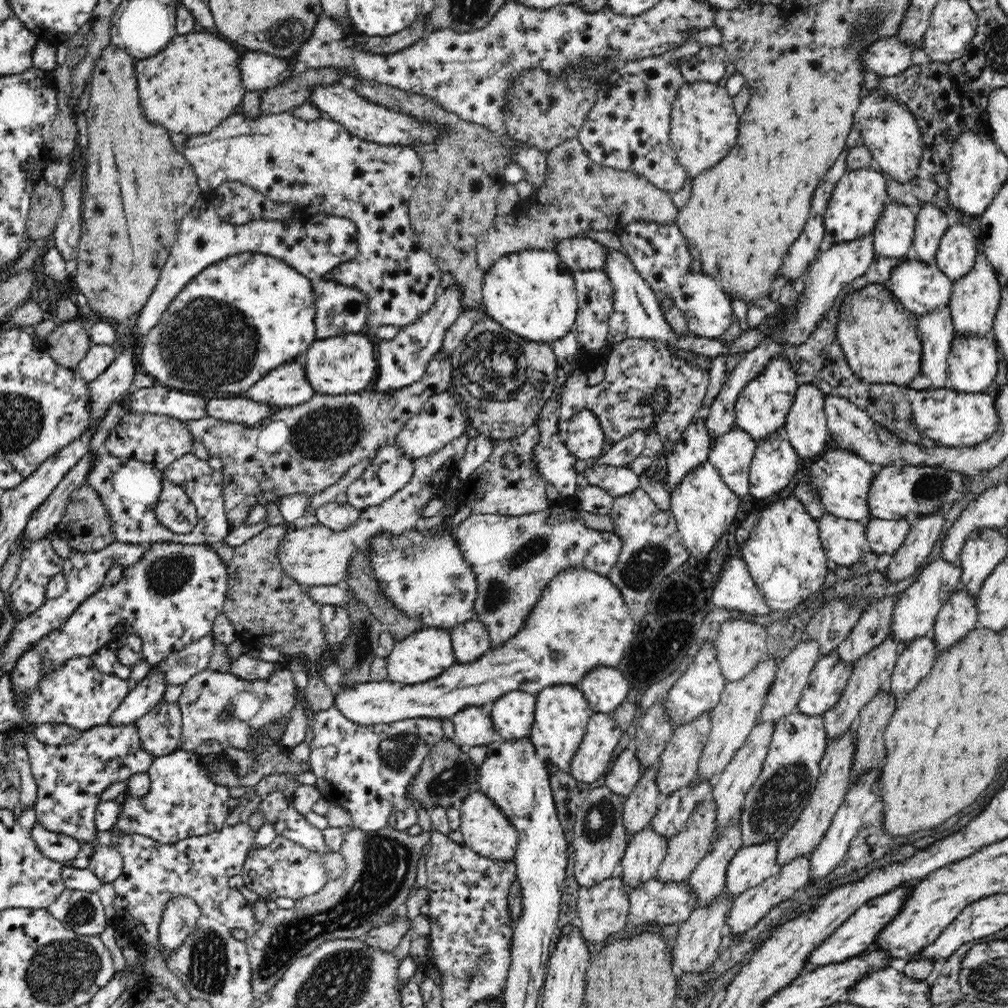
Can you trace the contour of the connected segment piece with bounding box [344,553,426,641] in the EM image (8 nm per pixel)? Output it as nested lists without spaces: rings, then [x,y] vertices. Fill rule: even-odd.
[[[356,553],[352,557],[349,574],[350,578],[344,580],[344,583],[349,585],[357,594],[357,598],[365,603],[380,622],[383,622],[397,641],[426,628],[421,620],[408,616],[383,593],[373,575],[371,559],[364,553]]]

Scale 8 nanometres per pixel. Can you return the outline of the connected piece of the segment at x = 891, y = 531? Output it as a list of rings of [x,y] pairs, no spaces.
[[[872,519],[866,522],[867,549],[878,557],[882,554],[892,556],[904,544],[910,527],[907,519]]]

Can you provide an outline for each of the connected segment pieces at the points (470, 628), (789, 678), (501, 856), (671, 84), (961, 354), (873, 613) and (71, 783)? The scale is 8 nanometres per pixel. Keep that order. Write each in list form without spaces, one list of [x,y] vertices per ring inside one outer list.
[[[468,621],[451,630],[456,663],[476,662],[491,648],[488,629],[480,621]]]
[[[806,640],[798,644],[793,652],[778,664],[774,682],[766,694],[757,723],[776,723],[797,707],[819,658],[818,643]]]
[[[480,791],[470,793],[458,806],[461,816],[459,830],[463,834],[465,846],[476,855],[498,861],[514,861],[518,845],[518,831],[504,817],[504,813],[492,802],[492,799]]]
[[[714,27],[704,31],[700,36],[688,39],[676,50],[618,65],[614,71],[608,74],[600,84],[600,88],[596,90],[596,102],[590,108],[587,119],[584,120],[577,136],[592,162],[619,172],[632,172],[639,177],[648,179],[650,183],[656,185],[656,188],[671,194],[678,192],[689,176],[678,162],[675,148],[671,145],[670,140],[672,105],[680,88],[685,86],[678,62],[688,60],[701,48],[721,46],[721,42],[722,33],[720,33],[720,29]]]
[[[955,336],[947,362],[949,388],[968,394],[984,393],[998,372],[998,347],[990,336]]]
[[[884,597],[874,601],[861,614],[845,641],[835,648],[842,663],[854,666],[856,661],[879,647],[889,637],[894,607],[892,597]]]
[[[98,725],[81,732],[81,735],[75,740],[75,743],[66,746],[48,746],[36,740],[34,734],[18,732],[15,734],[15,741],[22,743],[28,751],[31,771],[37,784],[37,799],[35,802],[35,809],[37,820],[41,822],[44,828],[48,828],[50,832],[61,832],[66,836],[84,840],[94,846],[96,852],[90,859],[90,870],[92,873],[102,881],[102,883],[112,883],[121,874],[123,868],[123,857],[118,850],[111,846],[100,846],[96,840],[96,825],[94,814],[96,808],[100,803],[100,795],[106,788],[115,782],[122,782],[128,780],[130,776],[138,773],[147,773],[148,768],[155,759],[154,756],[148,754],[141,745],[138,728],[136,725]]]

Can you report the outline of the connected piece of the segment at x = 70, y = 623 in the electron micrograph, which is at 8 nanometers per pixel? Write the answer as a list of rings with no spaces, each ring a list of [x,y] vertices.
[[[171,542],[148,545],[144,558],[124,570],[118,584],[105,584],[87,596],[60,628],[50,630],[14,662],[7,674],[16,693],[18,711],[25,709],[27,696],[46,675],[70,659],[91,658],[96,652],[106,651],[109,641],[118,635],[139,636],[144,645],[143,657],[150,665],[210,635],[216,616],[224,608],[227,582],[228,571],[214,546]]]

